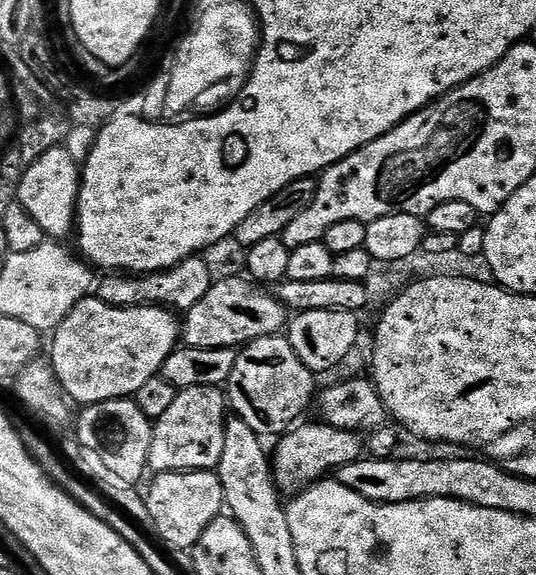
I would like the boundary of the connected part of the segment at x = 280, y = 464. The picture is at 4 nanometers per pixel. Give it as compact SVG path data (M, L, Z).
M323 423L304 424L297 424L277 440L280 442L277 443L276 453L274 449L274 456L271 458L276 484L285 494L293 492L292 494L299 495L303 493L316 482L325 480L329 474L340 469L346 463L361 460L366 453L366 441L359 432L351 429L339 429Z

